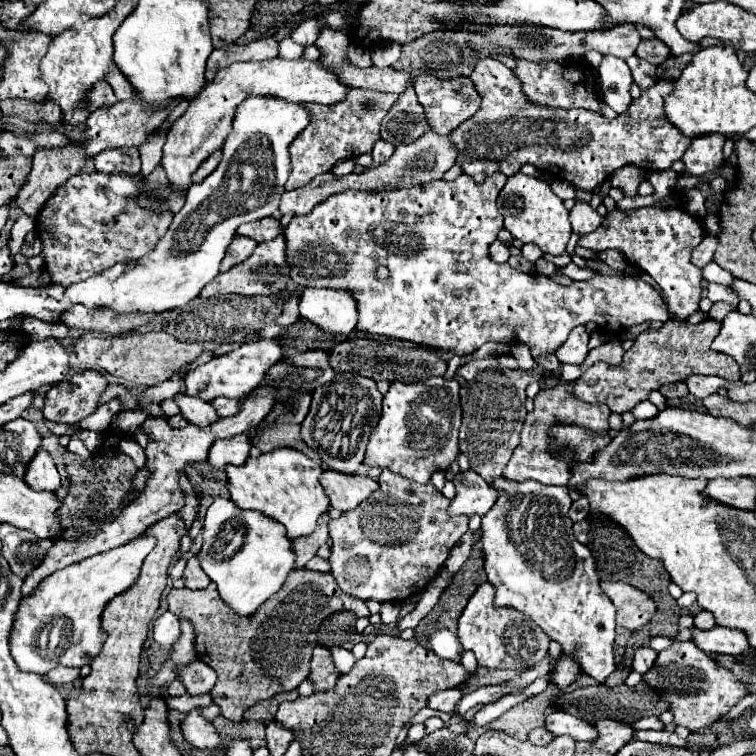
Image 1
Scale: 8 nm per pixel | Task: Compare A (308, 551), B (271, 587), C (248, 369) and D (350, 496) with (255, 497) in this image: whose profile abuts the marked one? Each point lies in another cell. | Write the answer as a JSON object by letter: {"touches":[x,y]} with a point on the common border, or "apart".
{"A":{"touches":[313,530]},"B":{"touches":[265,515]},"C":"apart","D":{"touches":[323,488]}}

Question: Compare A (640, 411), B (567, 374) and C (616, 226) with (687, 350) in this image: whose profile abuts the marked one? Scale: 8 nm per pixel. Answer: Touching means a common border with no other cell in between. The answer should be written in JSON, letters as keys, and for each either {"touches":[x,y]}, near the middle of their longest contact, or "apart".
{"A":{"touches":[637,403]},"B":{"touches":[570,381]},"C":{"touches":[676,320]}}

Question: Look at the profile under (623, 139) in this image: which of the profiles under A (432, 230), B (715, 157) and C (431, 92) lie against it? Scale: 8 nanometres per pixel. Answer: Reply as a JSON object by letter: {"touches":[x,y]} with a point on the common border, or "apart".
{"A":{"touches":[486,177]},"B":{"touches":[686,149]},"C":{"touches":[477,108]}}

